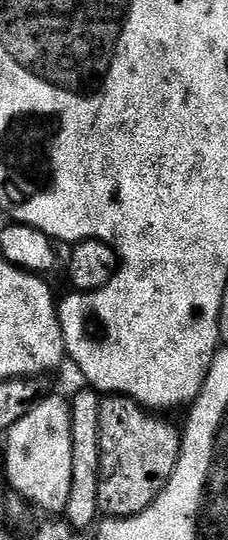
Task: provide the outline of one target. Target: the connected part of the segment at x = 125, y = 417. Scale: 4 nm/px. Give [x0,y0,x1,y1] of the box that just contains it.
[98,395,183,519]

